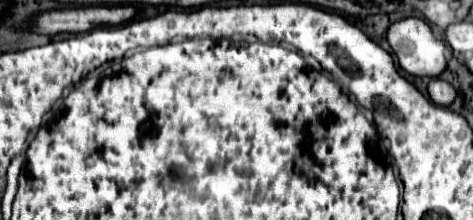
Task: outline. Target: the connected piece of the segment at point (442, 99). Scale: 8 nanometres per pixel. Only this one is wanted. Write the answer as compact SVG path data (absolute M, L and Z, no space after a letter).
M431 80L427 90L429 90L431 100L439 106L449 106L453 102L453 98L457 96L453 86L449 86L449 82L443 82L443 80Z

